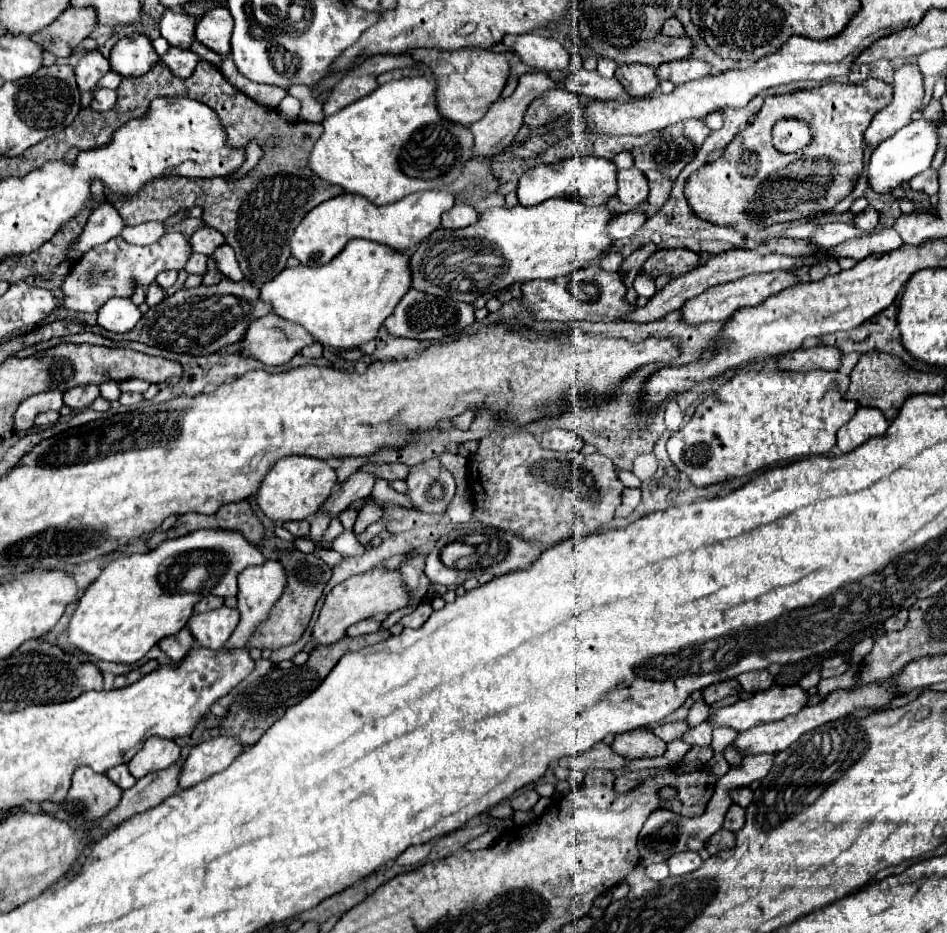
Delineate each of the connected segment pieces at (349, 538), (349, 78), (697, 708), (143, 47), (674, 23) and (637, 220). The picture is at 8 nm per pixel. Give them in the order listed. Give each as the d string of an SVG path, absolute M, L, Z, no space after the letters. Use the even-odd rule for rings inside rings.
M343 531L332 543L331 549L338 550L342 556L358 556L365 552L364 546L360 546L354 532Z
M408 52L406 54L376 54L376 56L366 58L356 70L348 72L340 80L340 84L336 84L336 88L332 90L330 98L326 100L322 108L324 116L336 114L344 106L374 92L378 88L376 78L382 72L388 72L392 68L408 68L408 66L414 66L414 58Z
M702 700L700 702L694 702L694 706L690 708L690 712L686 716L688 726L694 728L694 726L706 722L706 720L708 720L708 706L706 706L706 702L702 702Z
M132 34L118 40L110 52L112 70L122 76L142 76L160 62L152 40L146 34Z
M668 18L660 30L664 36L684 36L684 28L678 18Z
M630 210L630 212L618 214L618 216L610 222L608 234L612 234L614 240L628 238L628 236L632 236L644 222L646 222L646 212L642 212L642 210Z

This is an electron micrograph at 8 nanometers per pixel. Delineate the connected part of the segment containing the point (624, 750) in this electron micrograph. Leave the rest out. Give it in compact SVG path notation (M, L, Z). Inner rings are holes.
M636 728L628 734L620 734L610 746L624 758L650 758L660 756L666 750L666 742L660 740L650 728Z

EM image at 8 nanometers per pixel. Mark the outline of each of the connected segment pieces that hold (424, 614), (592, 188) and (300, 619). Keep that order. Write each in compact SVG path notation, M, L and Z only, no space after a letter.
M424 602L424 604L416 606L414 612L406 614L406 616L400 620L400 624L402 624L402 626L408 626L408 628L420 628L420 626L428 620L430 614L432 614L432 606Z
M572 156L556 164L538 164L520 176L516 194L522 206L536 206L548 198L562 196L578 198L580 202L588 202L588 206L606 204L616 194L616 166L612 160L600 156Z
M286 550L286 552L282 552L280 562L284 564L286 574L288 574L286 590L280 596L280 600L272 606L270 616L258 626L258 630L250 638L248 648L278 650L278 648L284 648L284 646L290 646L290 644L298 642L302 638L304 630L310 624L312 612L316 608L318 598L322 596L322 590L324 590L326 582L332 576L332 568L328 564L324 564L316 552L314 554L304 554L300 550Z

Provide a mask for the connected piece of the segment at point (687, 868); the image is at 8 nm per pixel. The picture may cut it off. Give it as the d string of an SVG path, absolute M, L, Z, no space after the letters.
M678 852L668 860L670 874L686 874L694 872L702 866L702 858L698 852Z

